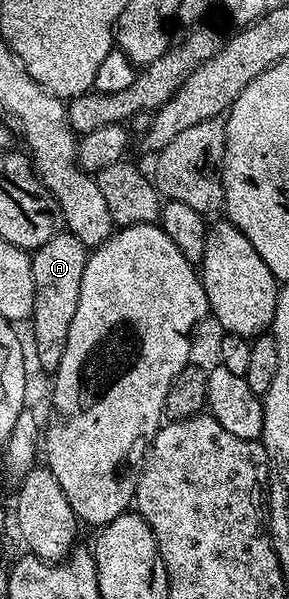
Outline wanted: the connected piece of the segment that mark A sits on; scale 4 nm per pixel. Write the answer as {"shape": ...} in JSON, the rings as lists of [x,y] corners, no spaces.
{"shape":[[[67,229],[46,241],[40,248],[31,252],[32,276],[34,277],[34,309],[30,326],[32,326],[32,339],[36,342],[36,359],[40,367],[48,373],[55,372],[56,366],[62,361],[62,353],[66,353],[66,337],[70,333],[70,321],[74,321],[74,312],[78,309],[78,293],[82,293],[82,273],[86,269],[89,248],[78,241]]]}

